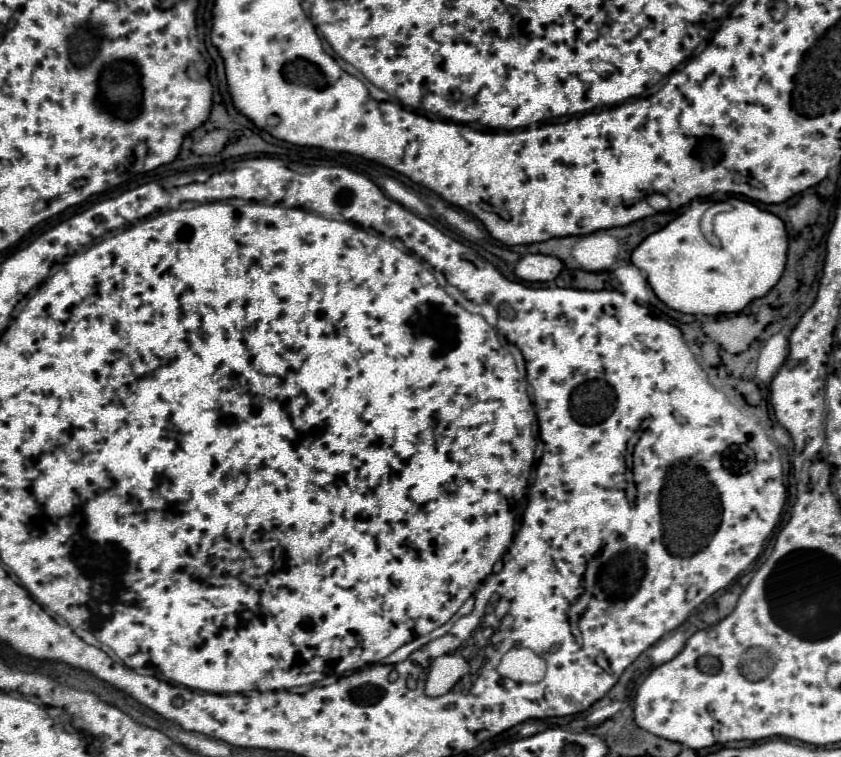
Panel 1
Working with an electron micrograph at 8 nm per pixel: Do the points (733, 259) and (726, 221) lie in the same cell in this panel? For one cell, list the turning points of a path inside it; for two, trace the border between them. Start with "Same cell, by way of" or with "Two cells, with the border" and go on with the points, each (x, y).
Same cell, by way of (725, 240)

